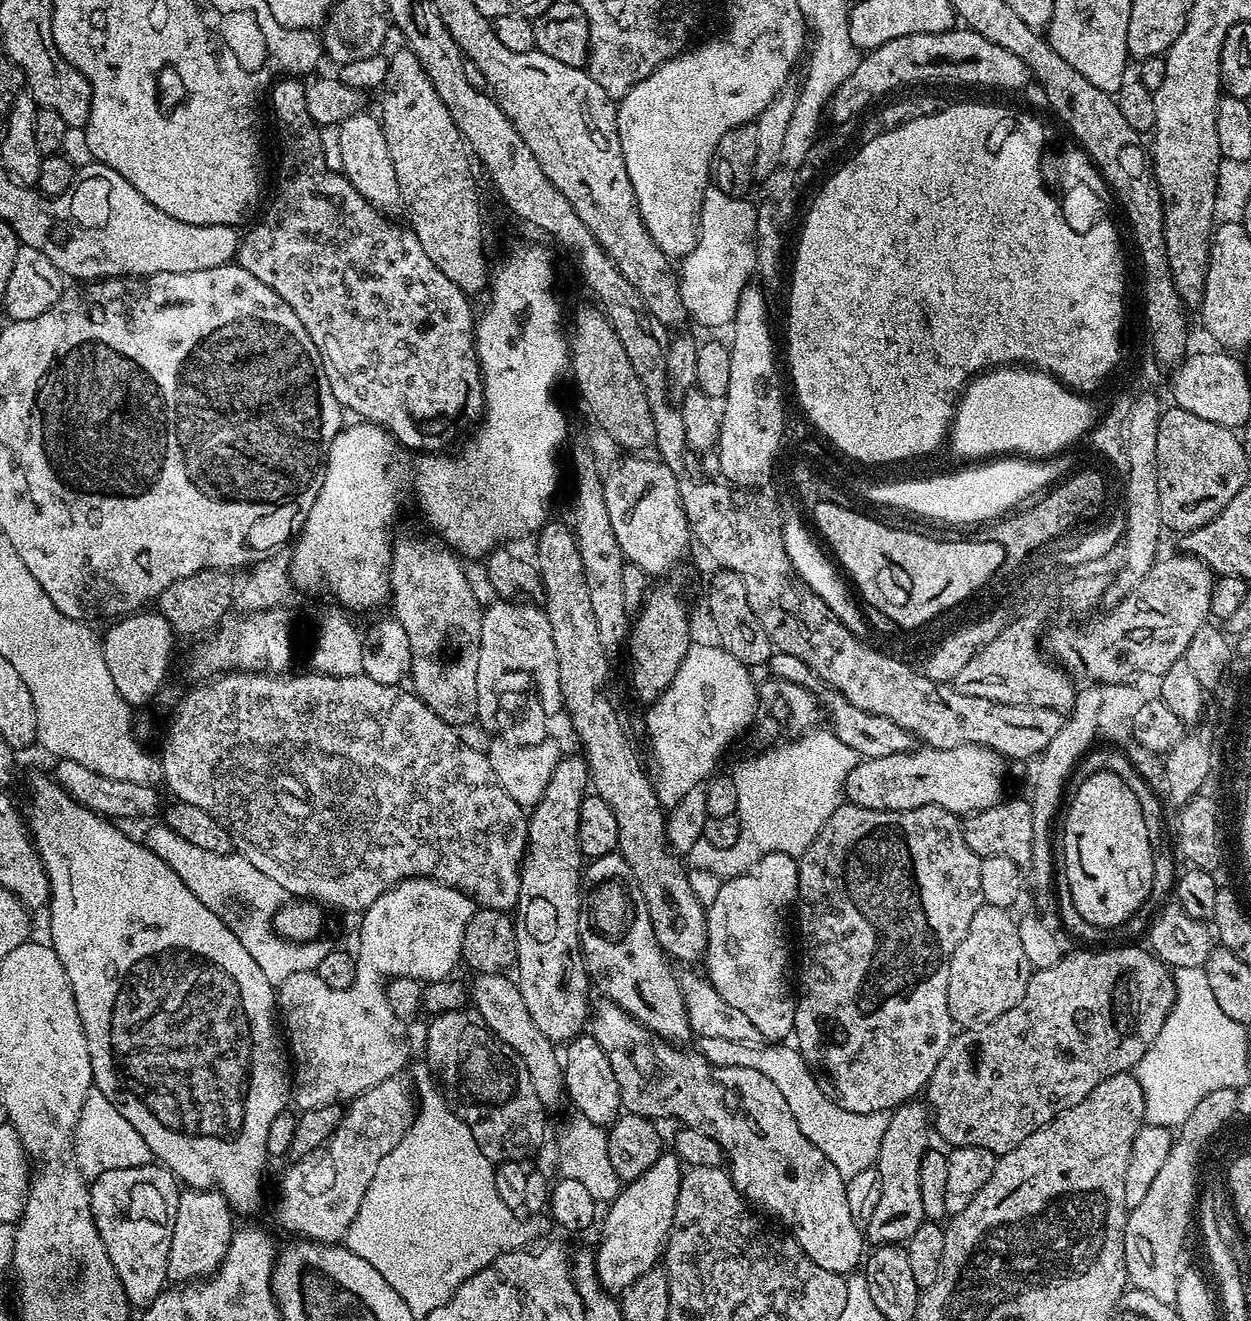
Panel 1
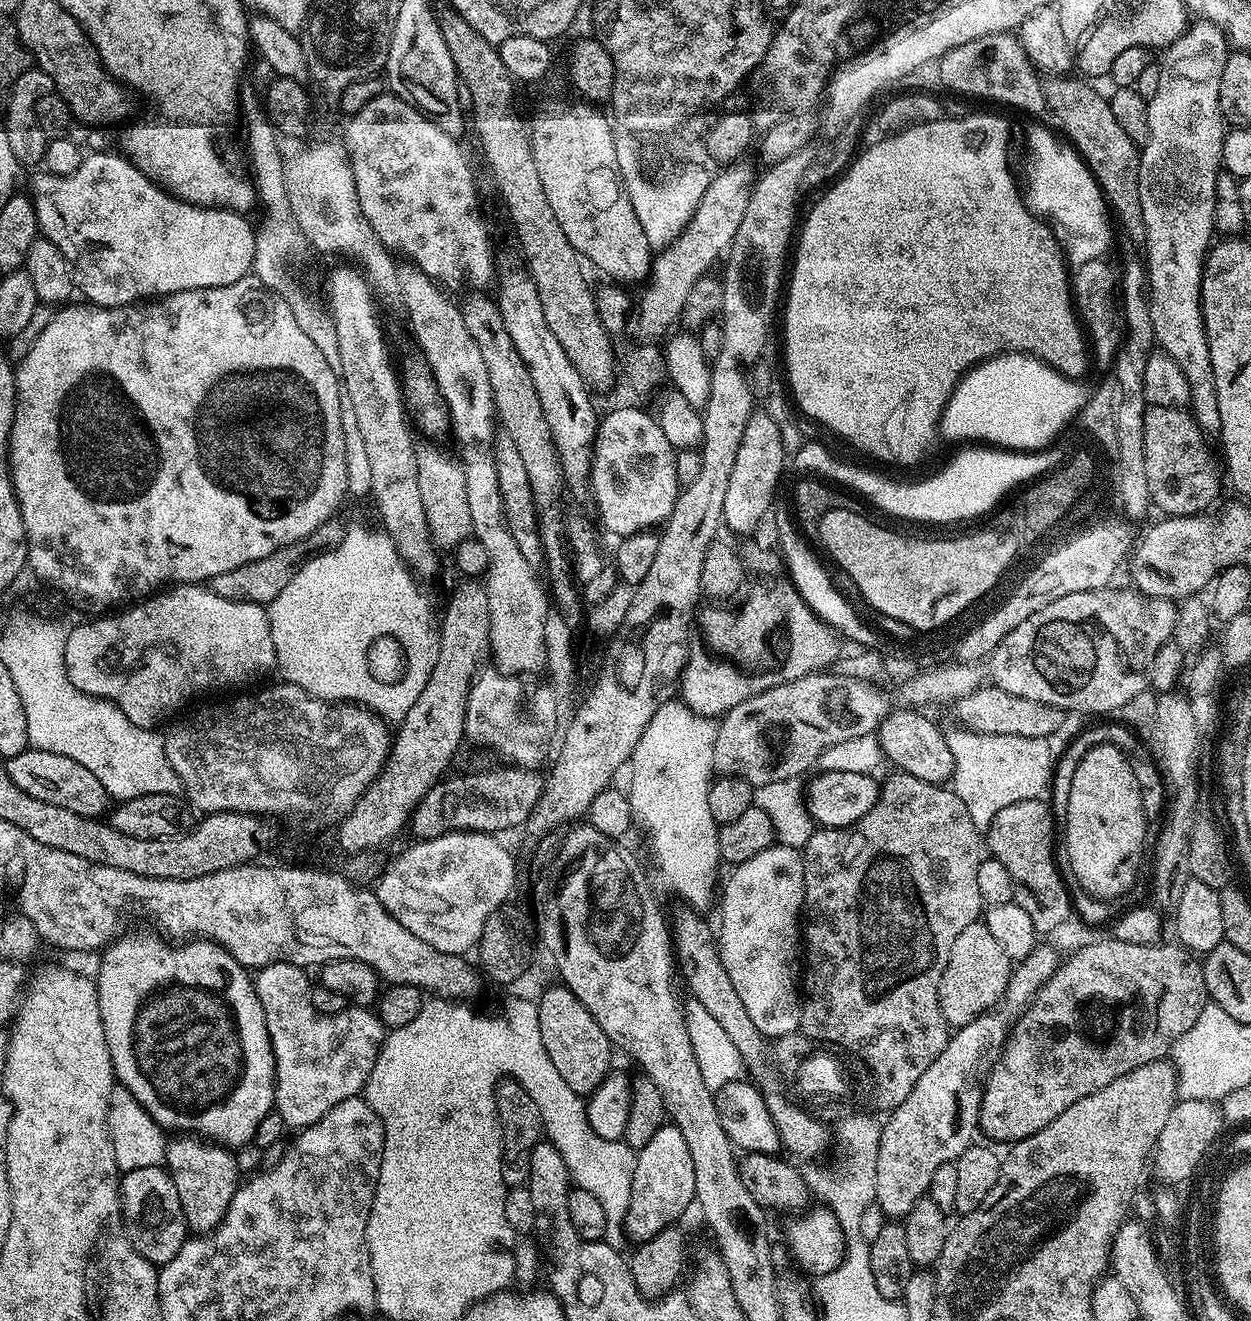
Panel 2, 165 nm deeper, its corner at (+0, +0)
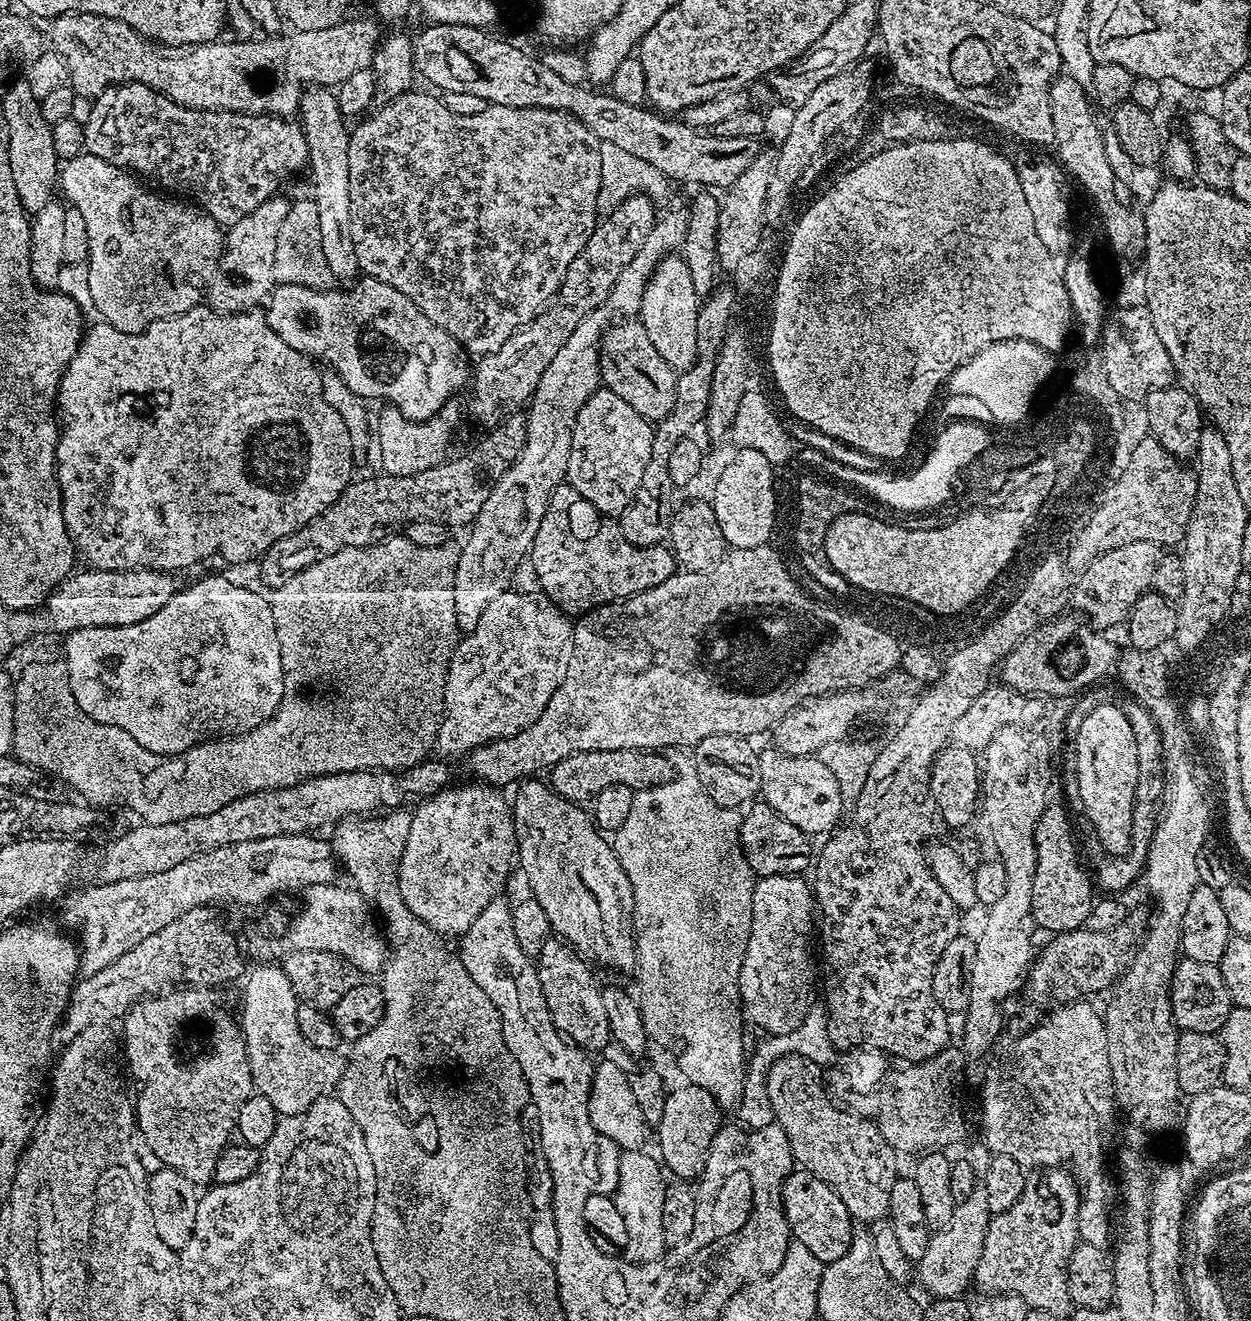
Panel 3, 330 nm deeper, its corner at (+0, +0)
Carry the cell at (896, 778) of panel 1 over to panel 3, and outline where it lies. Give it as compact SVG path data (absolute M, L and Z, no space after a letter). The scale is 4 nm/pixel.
M779 750L771 751L760 752L760 796L763 803L778 810L786 822L794 822L798 830L809 834L831 833L846 812L844 792L840 789L842 780L832 771L831 763L827 759L820 760L824 758L819 755L786 756Z

